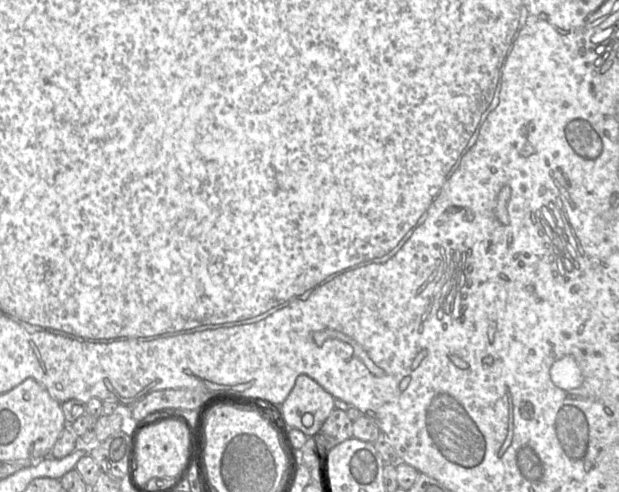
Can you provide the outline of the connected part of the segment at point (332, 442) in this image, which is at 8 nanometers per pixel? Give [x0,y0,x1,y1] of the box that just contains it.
[314,408,353,458]

